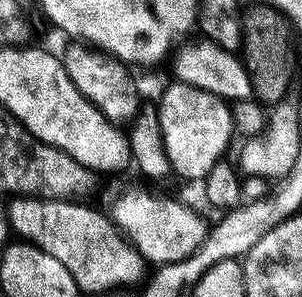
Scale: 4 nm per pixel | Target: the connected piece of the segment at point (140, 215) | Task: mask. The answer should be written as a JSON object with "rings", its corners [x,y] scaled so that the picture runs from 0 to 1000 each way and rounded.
{"rings":[[[444,636],[391,667],[384,694],[364,704],[364,727],[480,882],[503,889],[507,879],[517,899],[616,872],[659,835],[695,768],[659,714],[579,660],[510,663],[470,636]]]}

